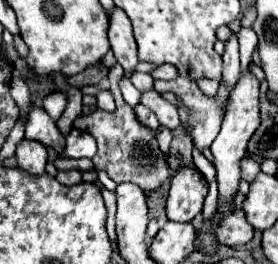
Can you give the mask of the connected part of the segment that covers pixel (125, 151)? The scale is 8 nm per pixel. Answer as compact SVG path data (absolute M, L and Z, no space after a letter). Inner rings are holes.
M118 94L114 98L116 98L116 110L114 112L94 110L88 116L80 116L74 122L74 128L92 134L96 144L98 144L98 154L92 158L94 170L104 170L116 184L120 184L120 182L138 184L148 198L170 176L166 154L158 148L156 132L148 130L148 128L144 128L144 124L140 124L134 108L126 106L126 102L122 100L122 94Z

